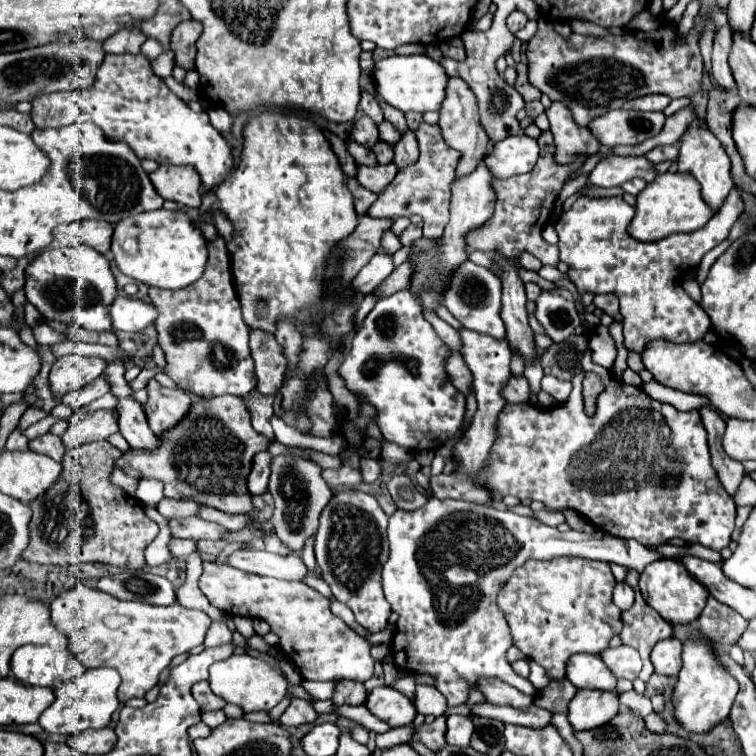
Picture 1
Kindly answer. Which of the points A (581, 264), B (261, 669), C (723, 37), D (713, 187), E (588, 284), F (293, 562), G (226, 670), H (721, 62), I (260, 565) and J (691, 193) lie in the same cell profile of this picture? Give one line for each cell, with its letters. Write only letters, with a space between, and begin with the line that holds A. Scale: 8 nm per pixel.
A E
B G
C H
D
F I
J

